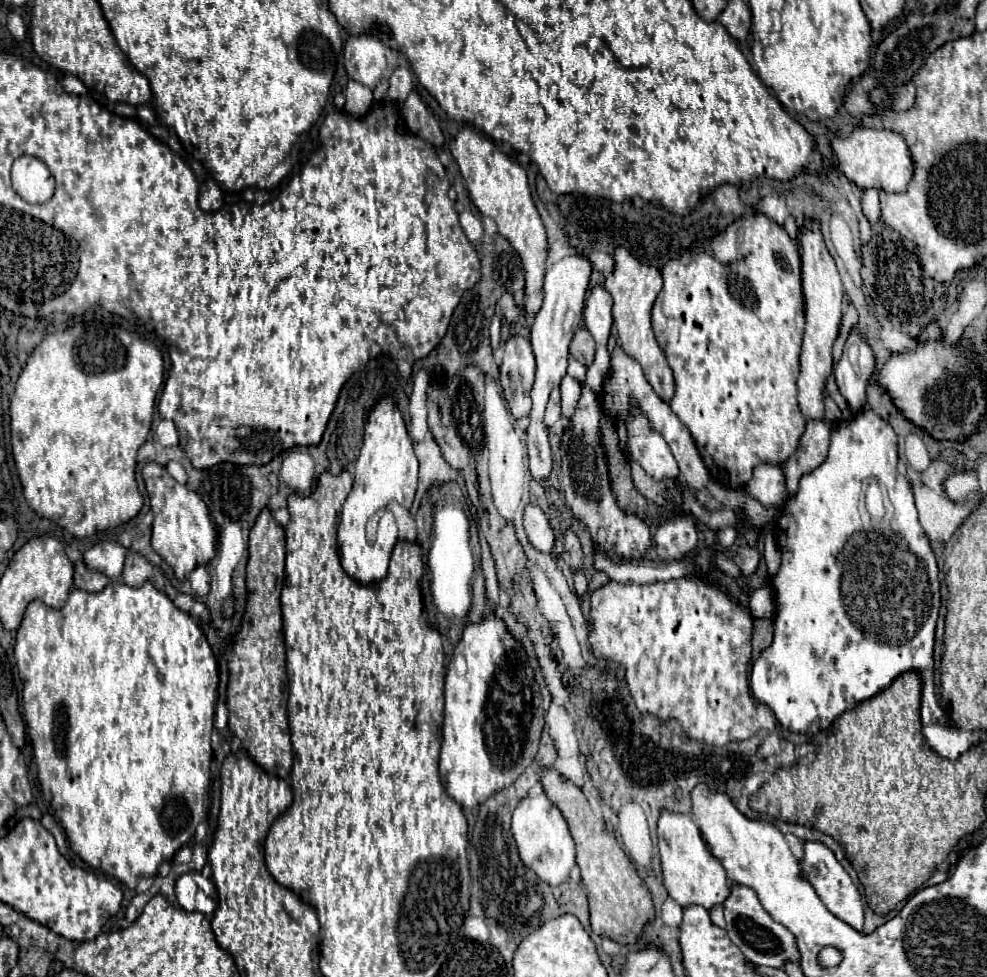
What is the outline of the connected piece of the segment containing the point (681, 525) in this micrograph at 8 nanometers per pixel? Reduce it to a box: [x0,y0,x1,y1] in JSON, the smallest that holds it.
[655,516,697,562]

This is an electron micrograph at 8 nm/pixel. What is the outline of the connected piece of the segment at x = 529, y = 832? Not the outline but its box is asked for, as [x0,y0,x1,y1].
[513,792,575,886]

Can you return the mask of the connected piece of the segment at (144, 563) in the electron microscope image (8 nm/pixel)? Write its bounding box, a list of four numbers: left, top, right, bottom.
[123,554,153,586]

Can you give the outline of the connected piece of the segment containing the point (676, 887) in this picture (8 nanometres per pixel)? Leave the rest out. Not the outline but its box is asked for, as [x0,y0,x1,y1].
[657,810,731,910]

